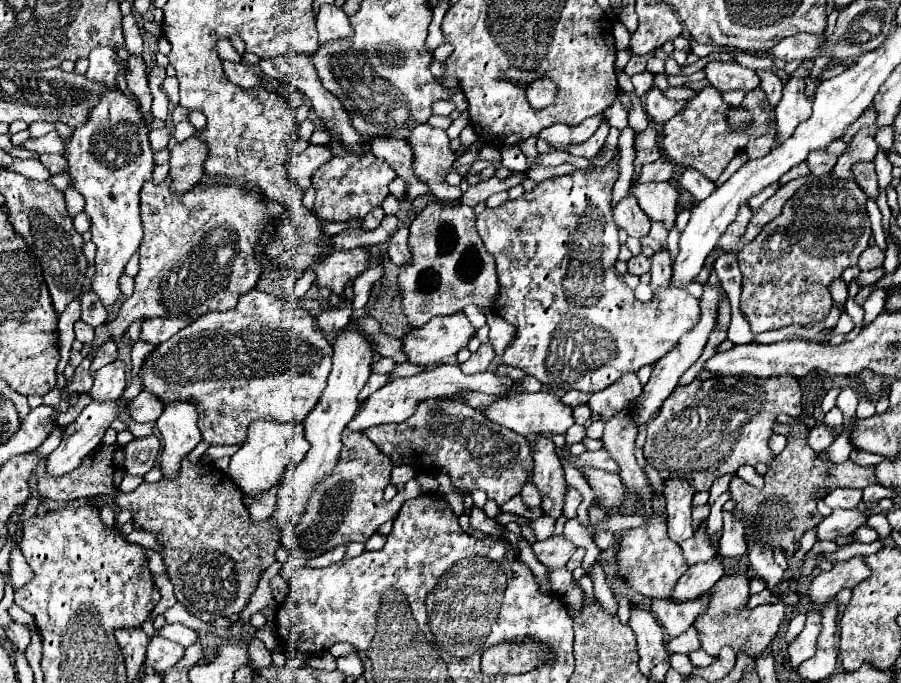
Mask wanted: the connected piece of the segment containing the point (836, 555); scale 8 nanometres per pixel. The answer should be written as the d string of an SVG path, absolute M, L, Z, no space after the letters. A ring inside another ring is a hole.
M877 540L870 544L864 544L860 542L853 542L849 545L842 546L838 551L833 553L825 553L826 559L835 564L836 562L845 561L853 556L869 556L877 553L884 548L882 541Z

